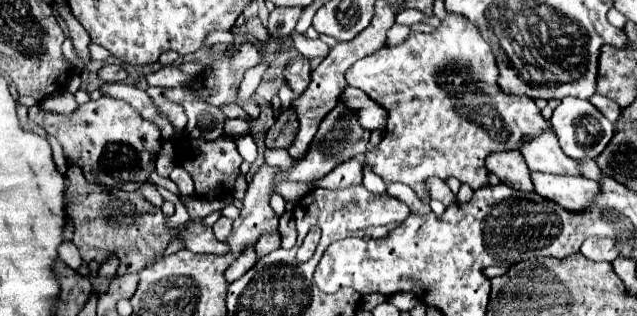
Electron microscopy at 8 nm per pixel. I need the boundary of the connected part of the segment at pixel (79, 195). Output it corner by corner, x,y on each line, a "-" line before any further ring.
68,161
68,171
66,171
66,177
68,177
68,191
66,191
66,199
68,199
68,215
74,223
74,243
78,245
80,249
80,255
86,259
86,261
98,261
98,263
104,263
110,255
118,257
120,265
118,265
118,273
124,275
124,273
140,273
146,265
154,263
156,257
160,257
166,249
166,245
172,241
172,235
176,233
176,229
166,229
164,227
164,221
166,217
162,215
160,207
154,207
152,203
148,203
140,193
134,193
126,199
126,193
124,191
106,191
106,189
100,189
102,185
100,183
90,183
84,175
82,175
82,169
74,163

